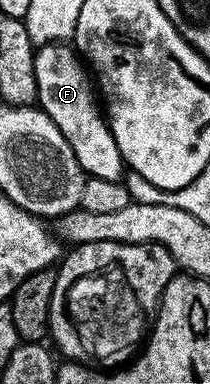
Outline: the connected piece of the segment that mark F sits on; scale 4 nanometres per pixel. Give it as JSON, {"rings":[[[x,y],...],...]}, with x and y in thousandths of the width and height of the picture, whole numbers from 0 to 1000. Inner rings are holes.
{"rings":[[[324,112],[186,120],[162,154],[162,206],[181,206],[171,258],[186,281],[248,313],[257,331],[295,341],[314,372],[333,372],[333,393],[352,393],[352,414],[371,414],[405,453],[571,471],[595,458],[600,432],[562,393],[562,372],[543,372],[533,333],[467,260],[443,203],[376,135]]]}

